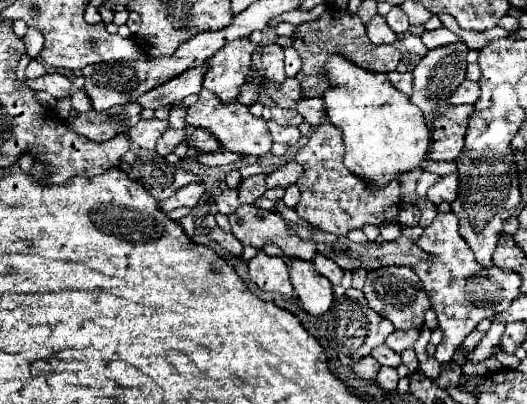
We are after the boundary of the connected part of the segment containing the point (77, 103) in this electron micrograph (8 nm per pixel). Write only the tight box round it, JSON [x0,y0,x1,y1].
[72,89,92,113]

